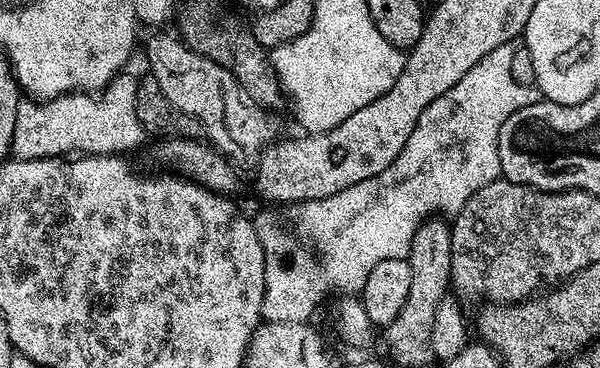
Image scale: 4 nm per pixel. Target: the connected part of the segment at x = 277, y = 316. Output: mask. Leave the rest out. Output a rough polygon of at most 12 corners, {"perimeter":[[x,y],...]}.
{"perimeter":[[494,48],[398,160],[299,203],[255,215],[264,322],[308,322],[316,262],[359,295],[414,232],[501,177],[498,132],[541,101]]}

